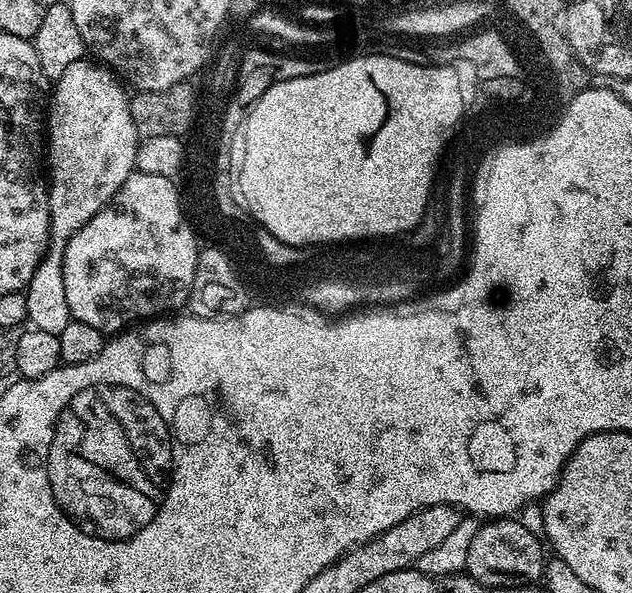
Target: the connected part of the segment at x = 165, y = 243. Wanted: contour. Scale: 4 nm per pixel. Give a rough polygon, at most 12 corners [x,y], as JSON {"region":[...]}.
{"region":[[130,175],[62,256],[73,320],[117,335],[187,304],[174,189]]}

